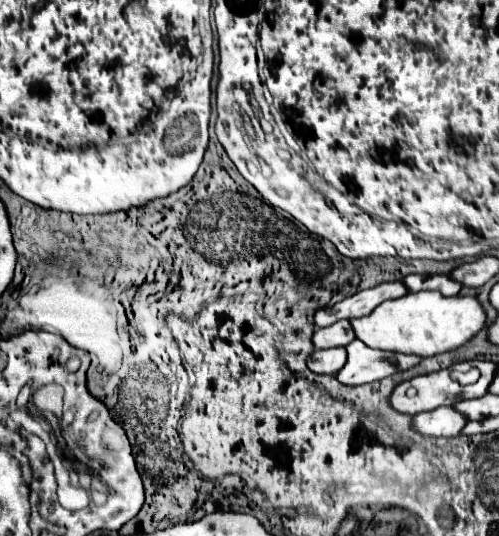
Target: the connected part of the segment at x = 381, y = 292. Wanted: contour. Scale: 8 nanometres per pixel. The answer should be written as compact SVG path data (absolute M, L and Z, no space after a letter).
M392 281L392 283L380 283L372 289L364 289L354 293L352 297L342 299L340 303L332 307L324 307L314 315L314 325L316 327L328 327L340 319L358 319L370 315L382 301L388 299L400 299L408 295L408 289L402 281Z

